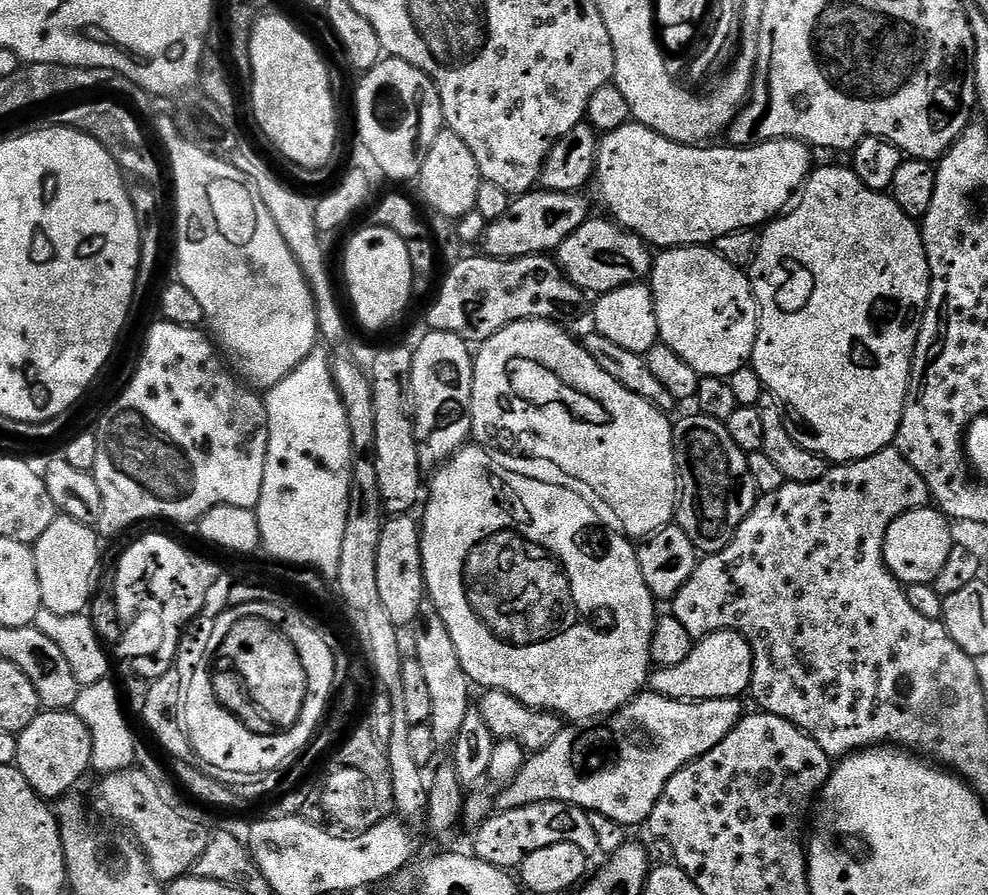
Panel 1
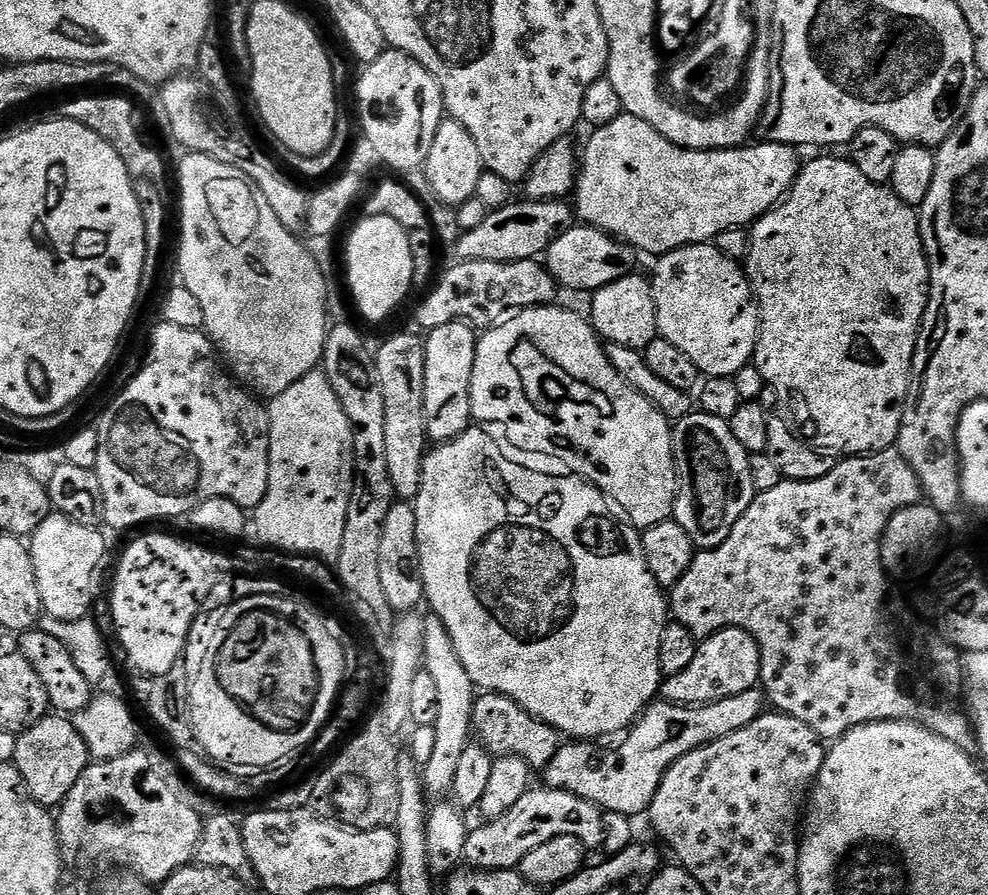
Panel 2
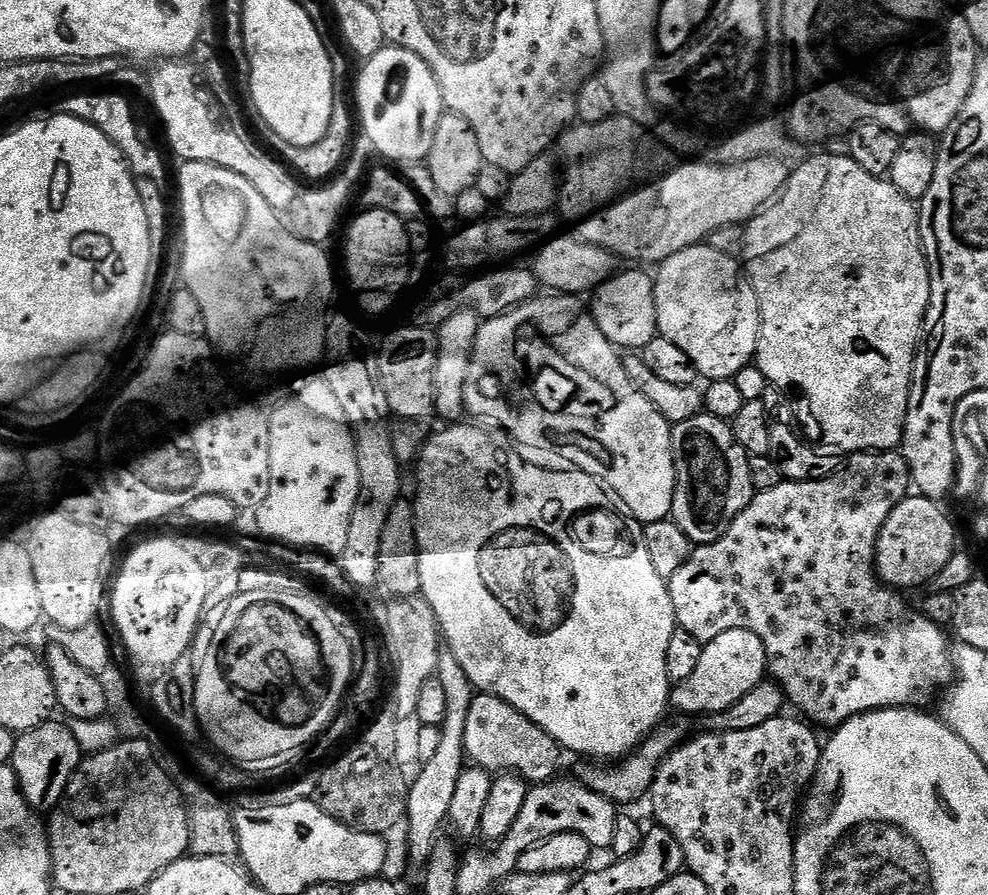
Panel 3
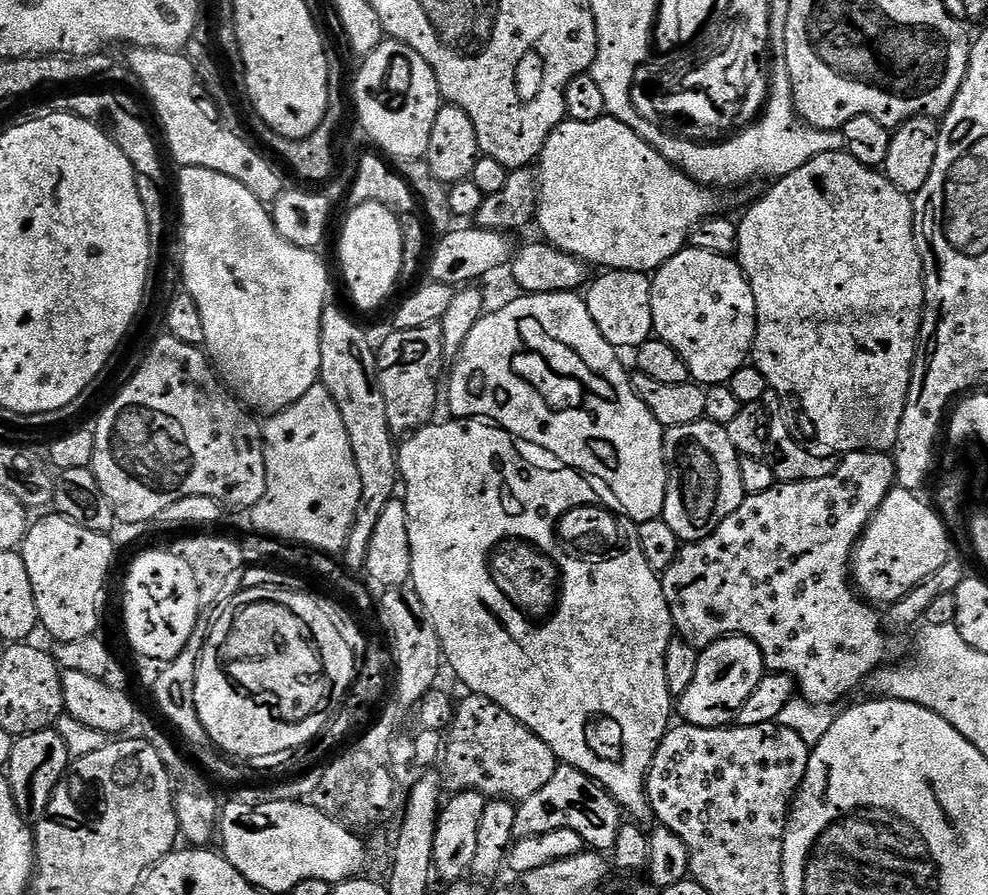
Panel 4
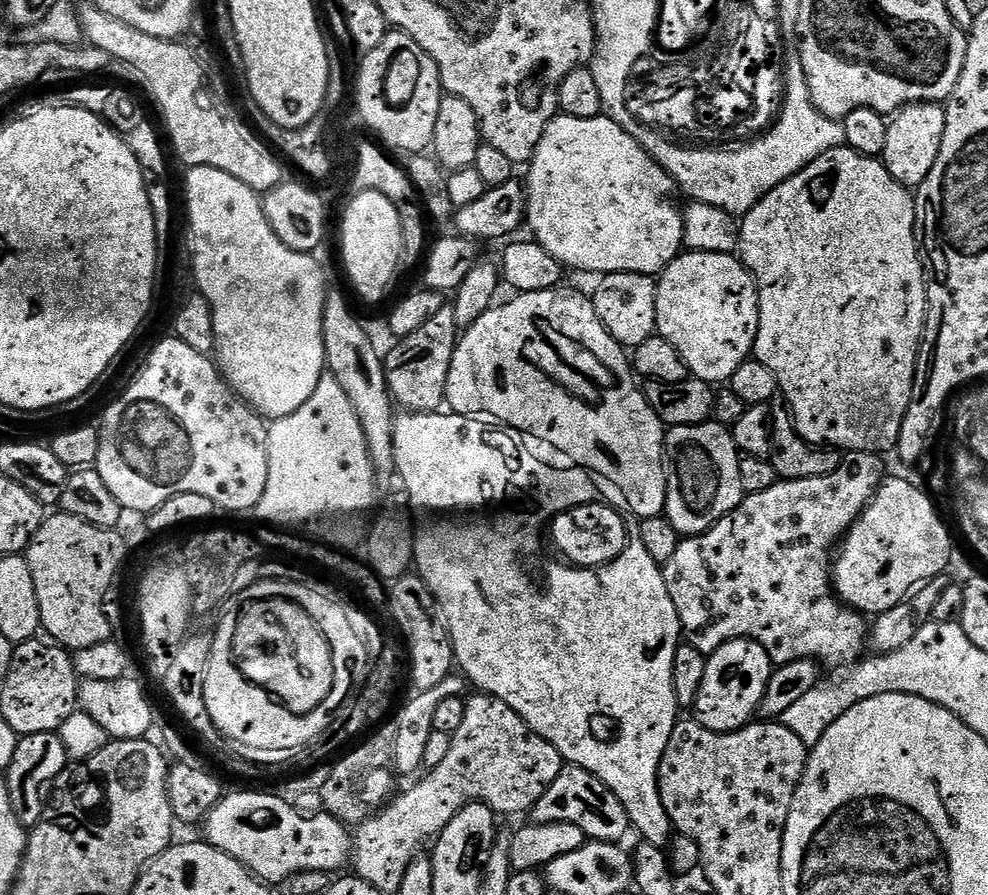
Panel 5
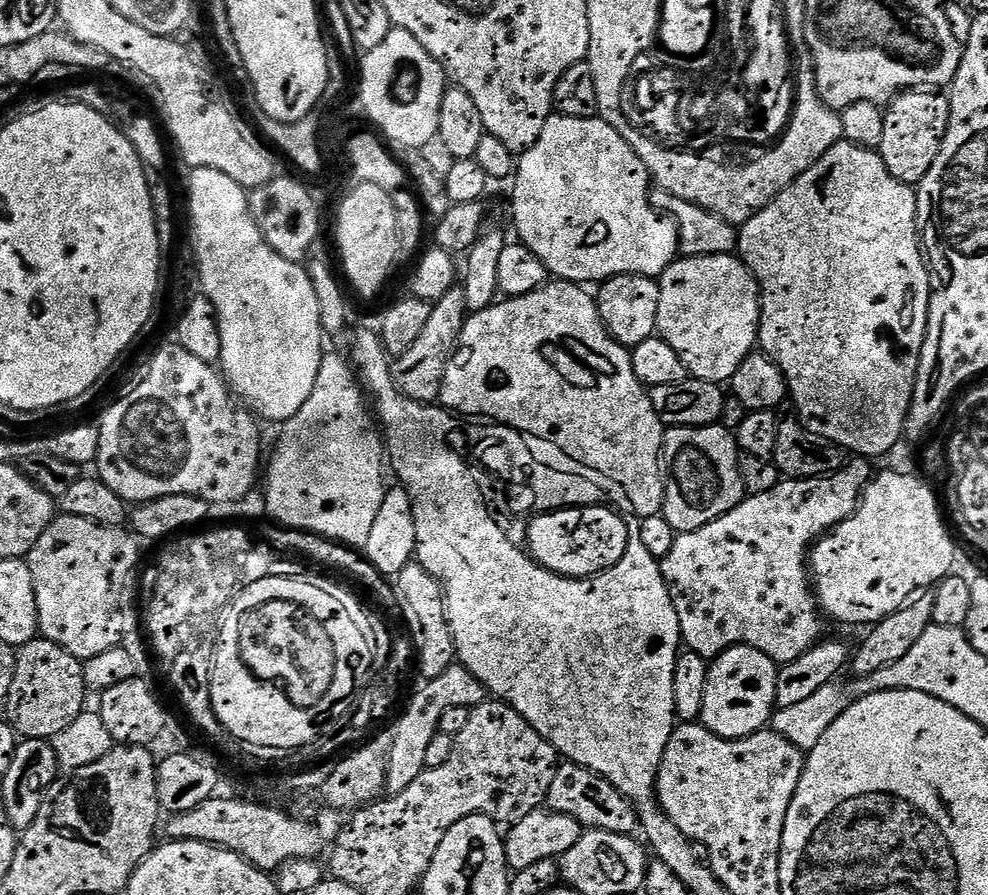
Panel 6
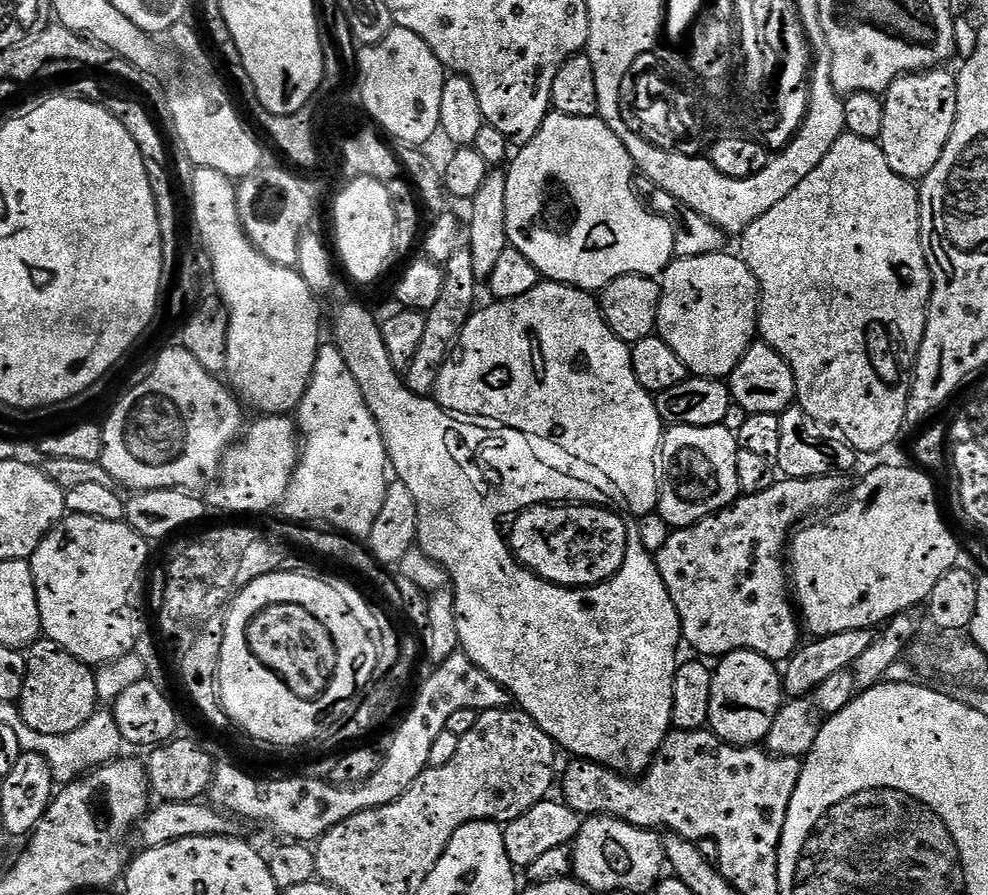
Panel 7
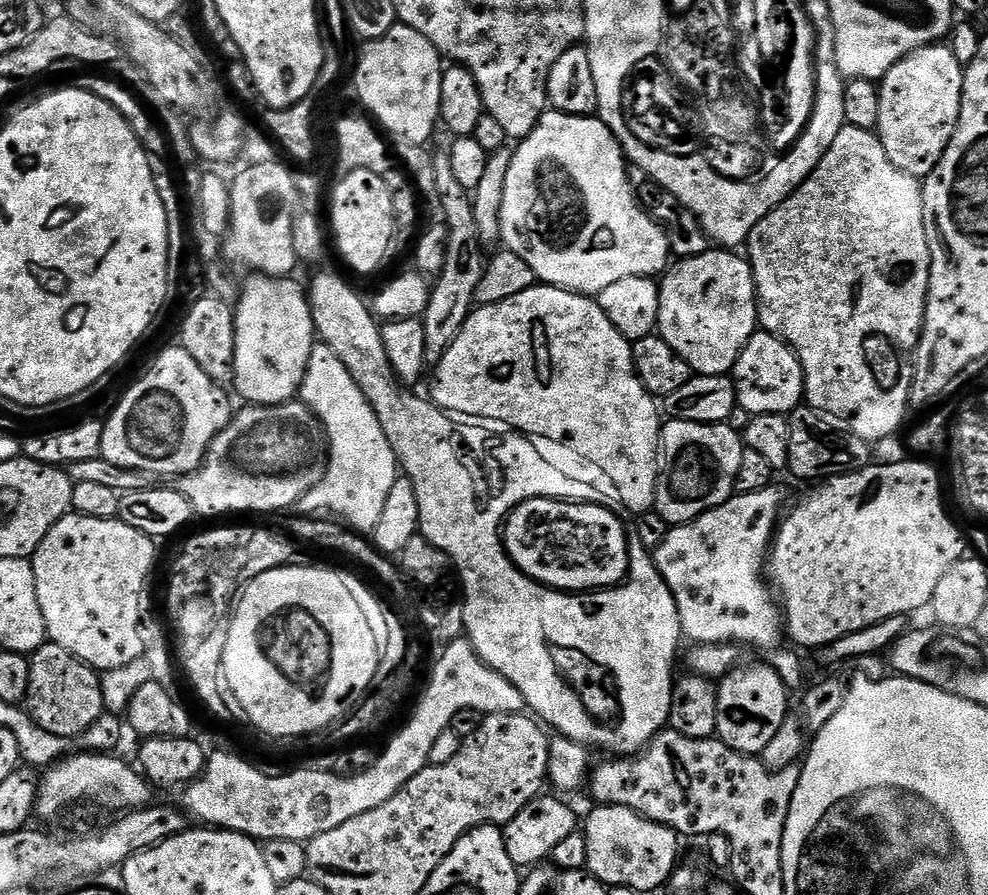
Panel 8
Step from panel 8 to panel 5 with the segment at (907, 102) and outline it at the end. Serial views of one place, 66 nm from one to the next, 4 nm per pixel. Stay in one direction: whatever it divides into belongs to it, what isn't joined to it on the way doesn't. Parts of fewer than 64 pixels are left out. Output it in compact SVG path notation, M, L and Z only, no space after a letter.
M937 102L907 104L888 120L886 130L886 150L883 162L886 170L902 187L915 190L934 170L934 162L938 162L938 150L942 150L942 134L946 134L945 105Z

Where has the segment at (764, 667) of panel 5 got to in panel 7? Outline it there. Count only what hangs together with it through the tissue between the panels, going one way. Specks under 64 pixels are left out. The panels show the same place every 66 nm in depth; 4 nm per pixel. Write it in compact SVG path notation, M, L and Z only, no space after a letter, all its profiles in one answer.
M743 648L742 650L738 650L737 652L729 652L728 655L719 657L718 663L720 665L715 665L713 674L712 674L712 690L710 692L710 718L707 722L707 727L711 729L711 731L716 733L716 737L720 740L724 740L728 744L734 744L737 746L760 746L765 743L768 739L768 735L770 734L770 728L774 726L774 720L778 718L778 714L780 713L780 707L786 703L786 693L784 690L784 682L782 679L782 672L779 667L773 661L766 659L762 654L758 654L757 652L751 652L750 650L746 650Z

